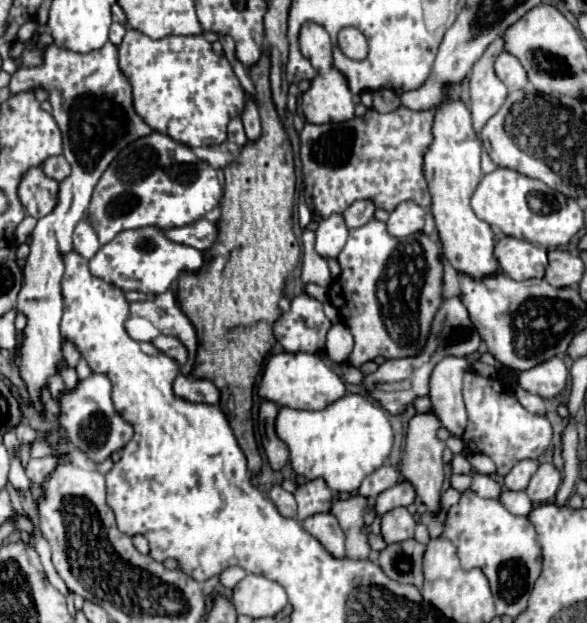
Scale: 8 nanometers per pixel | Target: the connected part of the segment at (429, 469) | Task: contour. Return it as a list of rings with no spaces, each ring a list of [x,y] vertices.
[[[418,412],[408,422],[408,436],[406,436],[406,452],[402,458],[402,474],[408,482],[412,482],[418,498],[422,504],[428,506],[428,512],[438,512],[440,506],[440,494],[442,494],[442,482],[444,482],[444,462],[442,462],[442,450],[444,442],[438,440],[436,432],[442,428],[442,422],[434,412]]]

